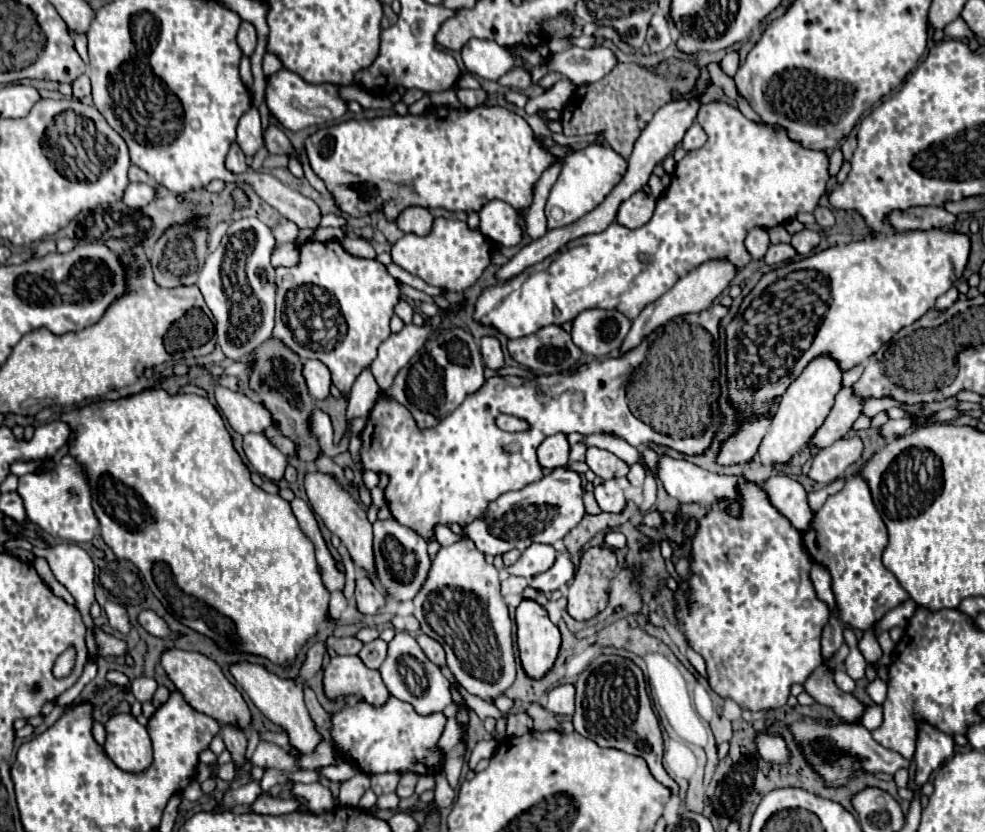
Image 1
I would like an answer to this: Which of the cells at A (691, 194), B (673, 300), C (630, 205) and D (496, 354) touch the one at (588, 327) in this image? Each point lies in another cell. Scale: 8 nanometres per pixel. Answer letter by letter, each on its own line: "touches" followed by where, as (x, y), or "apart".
A: touches (604, 308)
B: touches (625, 336)
C: apart
D: apart

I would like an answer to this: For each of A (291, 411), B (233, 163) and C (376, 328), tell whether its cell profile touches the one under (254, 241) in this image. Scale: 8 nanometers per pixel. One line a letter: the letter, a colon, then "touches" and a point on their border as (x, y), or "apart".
A: touches (258, 347)
B: apart
C: touches (275, 301)

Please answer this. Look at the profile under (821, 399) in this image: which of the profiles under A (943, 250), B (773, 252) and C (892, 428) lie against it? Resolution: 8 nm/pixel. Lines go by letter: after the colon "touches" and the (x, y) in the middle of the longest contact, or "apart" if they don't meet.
A: touches (808, 363)
B: apart
C: apart

